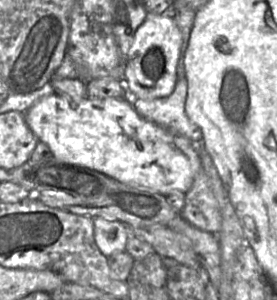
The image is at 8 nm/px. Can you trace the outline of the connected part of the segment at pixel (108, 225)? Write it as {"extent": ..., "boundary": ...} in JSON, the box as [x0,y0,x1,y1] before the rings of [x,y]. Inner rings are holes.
{"extent":[92,217,130,257],"boundary":[[[103,217],[92,218],[94,239],[100,252],[105,257],[125,252],[127,240],[130,236],[128,226],[118,220],[109,220]]]}

